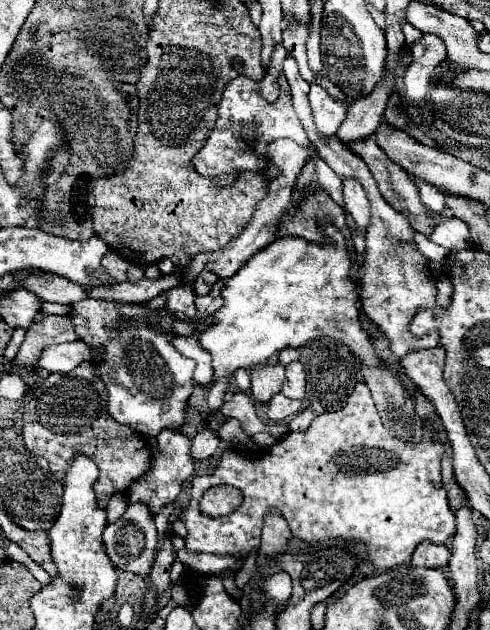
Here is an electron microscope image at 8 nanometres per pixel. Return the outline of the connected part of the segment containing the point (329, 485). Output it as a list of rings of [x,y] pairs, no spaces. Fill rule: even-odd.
[[[358,383],[354,387],[354,393],[350,395],[348,405],[344,409],[318,415],[306,431],[288,433],[280,443],[264,451],[266,453],[262,455],[262,459],[238,453],[236,449],[224,451],[222,461],[212,475],[192,479],[192,499],[180,517],[188,529],[188,551],[216,555],[248,555],[258,551],[264,515],[270,509],[280,511],[288,521],[292,535],[300,537],[302,541],[316,543],[322,539],[336,537],[358,539],[366,545],[372,565],[380,571],[388,571],[398,565],[410,563],[416,545],[420,545],[422,541],[446,543],[448,537],[456,533],[454,511],[450,507],[448,493],[442,485],[440,475],[440,459],[444,455],[442,441],[432,433],[432,425],[428,421],[424,421],[424,435],[418,445],[404,443],[402,439],[394,437],[382,425],[366,383]],[[222,483],[240,489],[244,499],[242,505],[234,509],[230,515],[212,519],[200,513],[200,499],[206,489]]]

